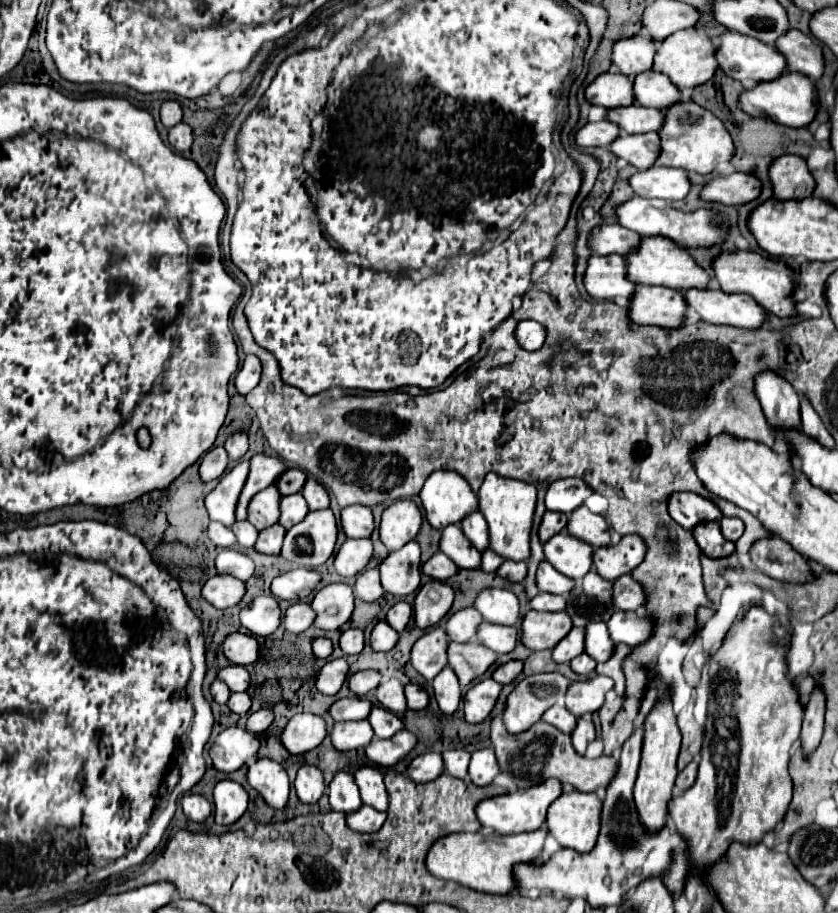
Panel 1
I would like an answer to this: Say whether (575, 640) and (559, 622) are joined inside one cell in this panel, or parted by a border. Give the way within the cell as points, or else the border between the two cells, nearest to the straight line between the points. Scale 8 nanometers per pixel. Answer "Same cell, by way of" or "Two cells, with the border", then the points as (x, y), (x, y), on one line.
Two cells, with the border (552, 650), (574, 627)

